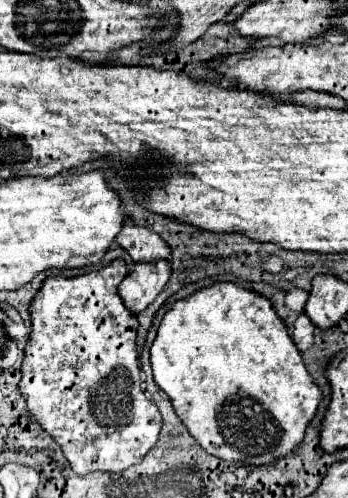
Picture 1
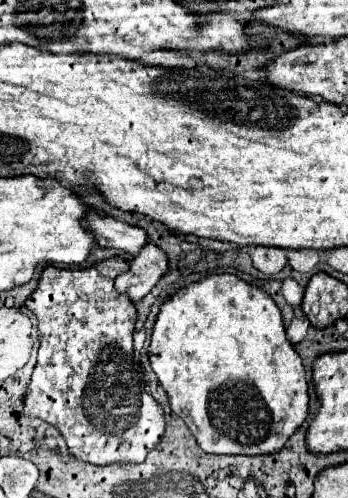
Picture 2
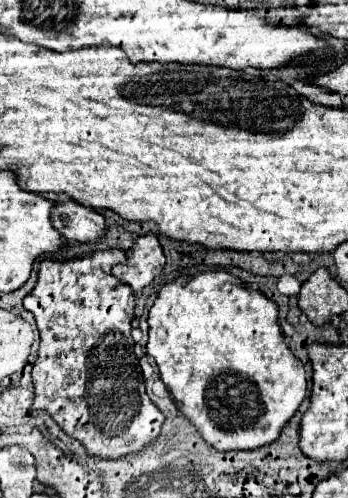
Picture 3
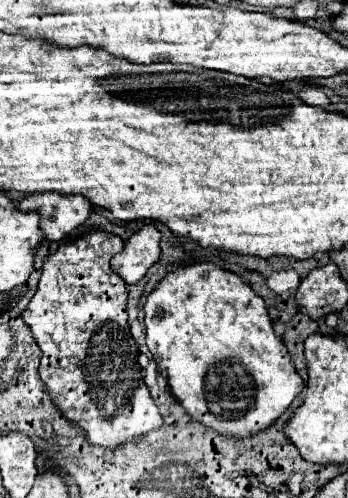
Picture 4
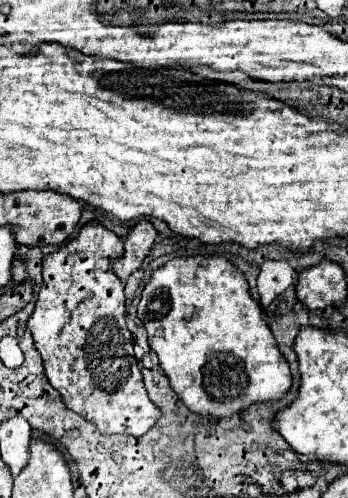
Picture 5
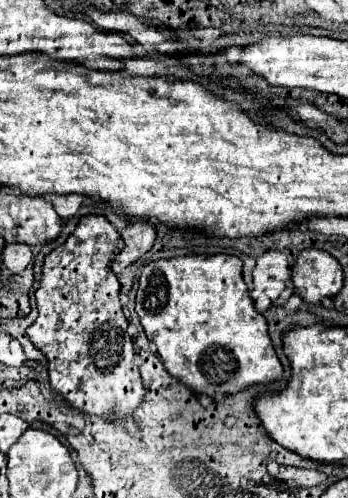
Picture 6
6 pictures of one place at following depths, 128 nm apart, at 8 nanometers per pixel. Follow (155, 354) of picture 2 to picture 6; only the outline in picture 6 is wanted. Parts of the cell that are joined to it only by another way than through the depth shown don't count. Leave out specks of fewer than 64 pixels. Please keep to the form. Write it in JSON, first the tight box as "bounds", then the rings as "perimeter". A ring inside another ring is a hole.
{"bounds":[136,254,282,400],"perimeter":[[[188,254],[150,262],[142,268],[136,292],[136,312],[150,342],[156,344],[166,370],[192,392],[218,400],[250,384],[268,384],[282,376],[282,364],[268,336],[266,320],[256,312],[242,280],[242,260],[230,254]]]}

